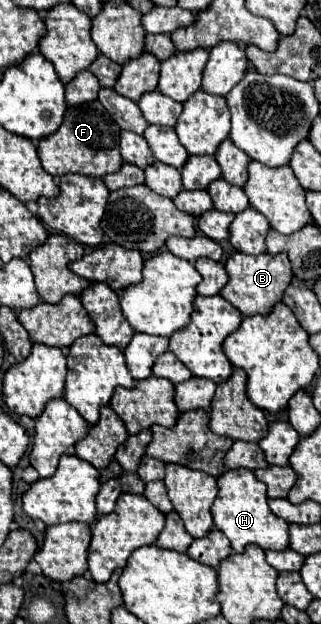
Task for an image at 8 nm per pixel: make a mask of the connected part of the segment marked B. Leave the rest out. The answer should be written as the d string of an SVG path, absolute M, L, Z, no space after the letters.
M234 253L226 261L226 271L230 281L222 289L222 297L228 299L242 315L268 315L276 303L282 301L282 293L286 287L292 283L294 273L292 273L292 263L284 253L280 255L244 255L244 253Z

